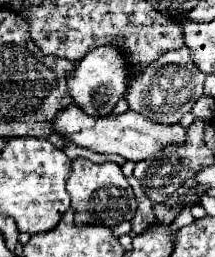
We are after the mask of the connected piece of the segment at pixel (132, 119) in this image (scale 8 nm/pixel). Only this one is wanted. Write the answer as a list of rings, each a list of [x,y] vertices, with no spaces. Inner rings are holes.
[[[72,105],[70,109],[64,109],[56,115],[54,127],[66,141],[72,141],[80,147],[86,147],[90,151],[104,153],[104,155],[116,153],[116,155],[124,157],[126,161],[134,161],[134,163],[154,157],[158,151],[166,149],[168,145],[184,145],[188,139],[186,129],[182,125],[154,123],[150,119],[142,119],[142,115],[138,115],[134,111],[126,111],[116,117],[112,117],[112,115],[110,117],[90,117],[76,105]]]

